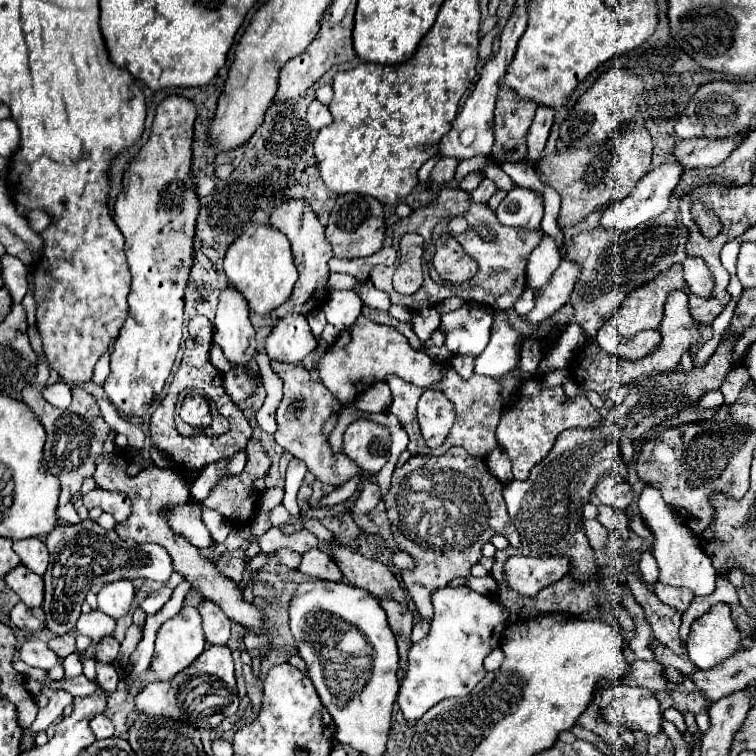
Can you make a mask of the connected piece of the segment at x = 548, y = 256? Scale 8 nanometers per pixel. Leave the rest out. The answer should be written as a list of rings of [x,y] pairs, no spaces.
[[[544,233],[542,241],[538,243],[538,247],[532,251],[532,255],[528,259],[528,271],[526,271],[528,285],[532,289],[538,289],[544,283],[548,283],[550,275],[556,271],[560,261],[562,261],[562,257],[558,251],[558,243],[554,241],[554,237]]]

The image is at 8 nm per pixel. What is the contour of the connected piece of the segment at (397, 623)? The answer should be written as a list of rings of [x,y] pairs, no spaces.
[[[380,599],[380,607],[386,611],[388,615],[388,625],[396,635],[398,641],[398,653],[400,653],[400,667],[406,669],[408,665],[408,651],[412,647],[410,641],[410,631],[414,627],[414,615],[408,607],[396,603],[394,599]]]

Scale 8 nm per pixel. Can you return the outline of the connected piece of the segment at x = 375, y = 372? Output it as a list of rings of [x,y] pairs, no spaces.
[[[364,315],[356,323],[342,331],[338,339],[328,347],[328,351],[318,361],[318,373],[322,383],[334,393],[334,397],[346,405],[354,401],[364,389],[376,381],[384,381],[386,375],[398,375],[418,387],[436,385],[444,376],[444,367],[434,363],[426,351],[414,351],[408,339],[390,325],[378,325]]]

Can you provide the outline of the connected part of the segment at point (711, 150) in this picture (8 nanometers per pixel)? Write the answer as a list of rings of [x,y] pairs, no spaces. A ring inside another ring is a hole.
[[[732,135],[732,139],[686,139],[674,147],[674,157],[680,165],[688,167],[714,167],[726,159],[742,139],[748,135]]]

